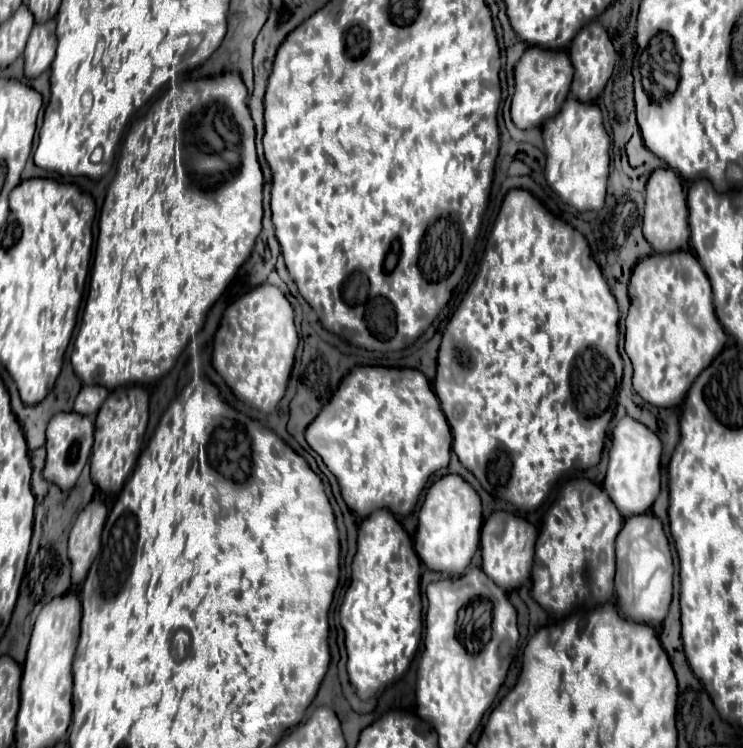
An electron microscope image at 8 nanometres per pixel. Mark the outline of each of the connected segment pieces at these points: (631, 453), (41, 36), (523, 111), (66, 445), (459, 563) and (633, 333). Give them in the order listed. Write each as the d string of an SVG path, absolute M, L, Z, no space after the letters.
M630 417L618 421L618 425L614 427L604 489L616 503L620 515L634 517L650 513L654 501L660 495L660 457L662 457L662 441L648 427Z
M50 19L48 23L34 25L32 35L28 39L28 47L24 51L24 75L28 79L40 77L50 63L54 61L56 53L56 21Z
M528 47L514 69L514 97L512 97L512 121L520 131L542 127L544 121L554 117L564 105L574 69L564 51L544 51L540 47Z
M58 413L52 417L48 431L46 431L46 465L44 465L44 479L48 483L54 483L56 487L60 487L62 491L70 491L84 465L90 459L92 453L92 445L94 445L94 423L92 419L84 417L84 415L76 415L76 413Z
M446 475L428 487L426 499L418 513L416 553L430 571L462 575L480 543L482 503L478 493L460 475Z
M678 251L672 255L652 255L642 259L636 265L636 271L632 271L628 293L632 303L626 319L626 353L634 367L634 389L654 407L680 407L696 377L726 347L726 333L720 327L712 307L710 281L692 253Z

